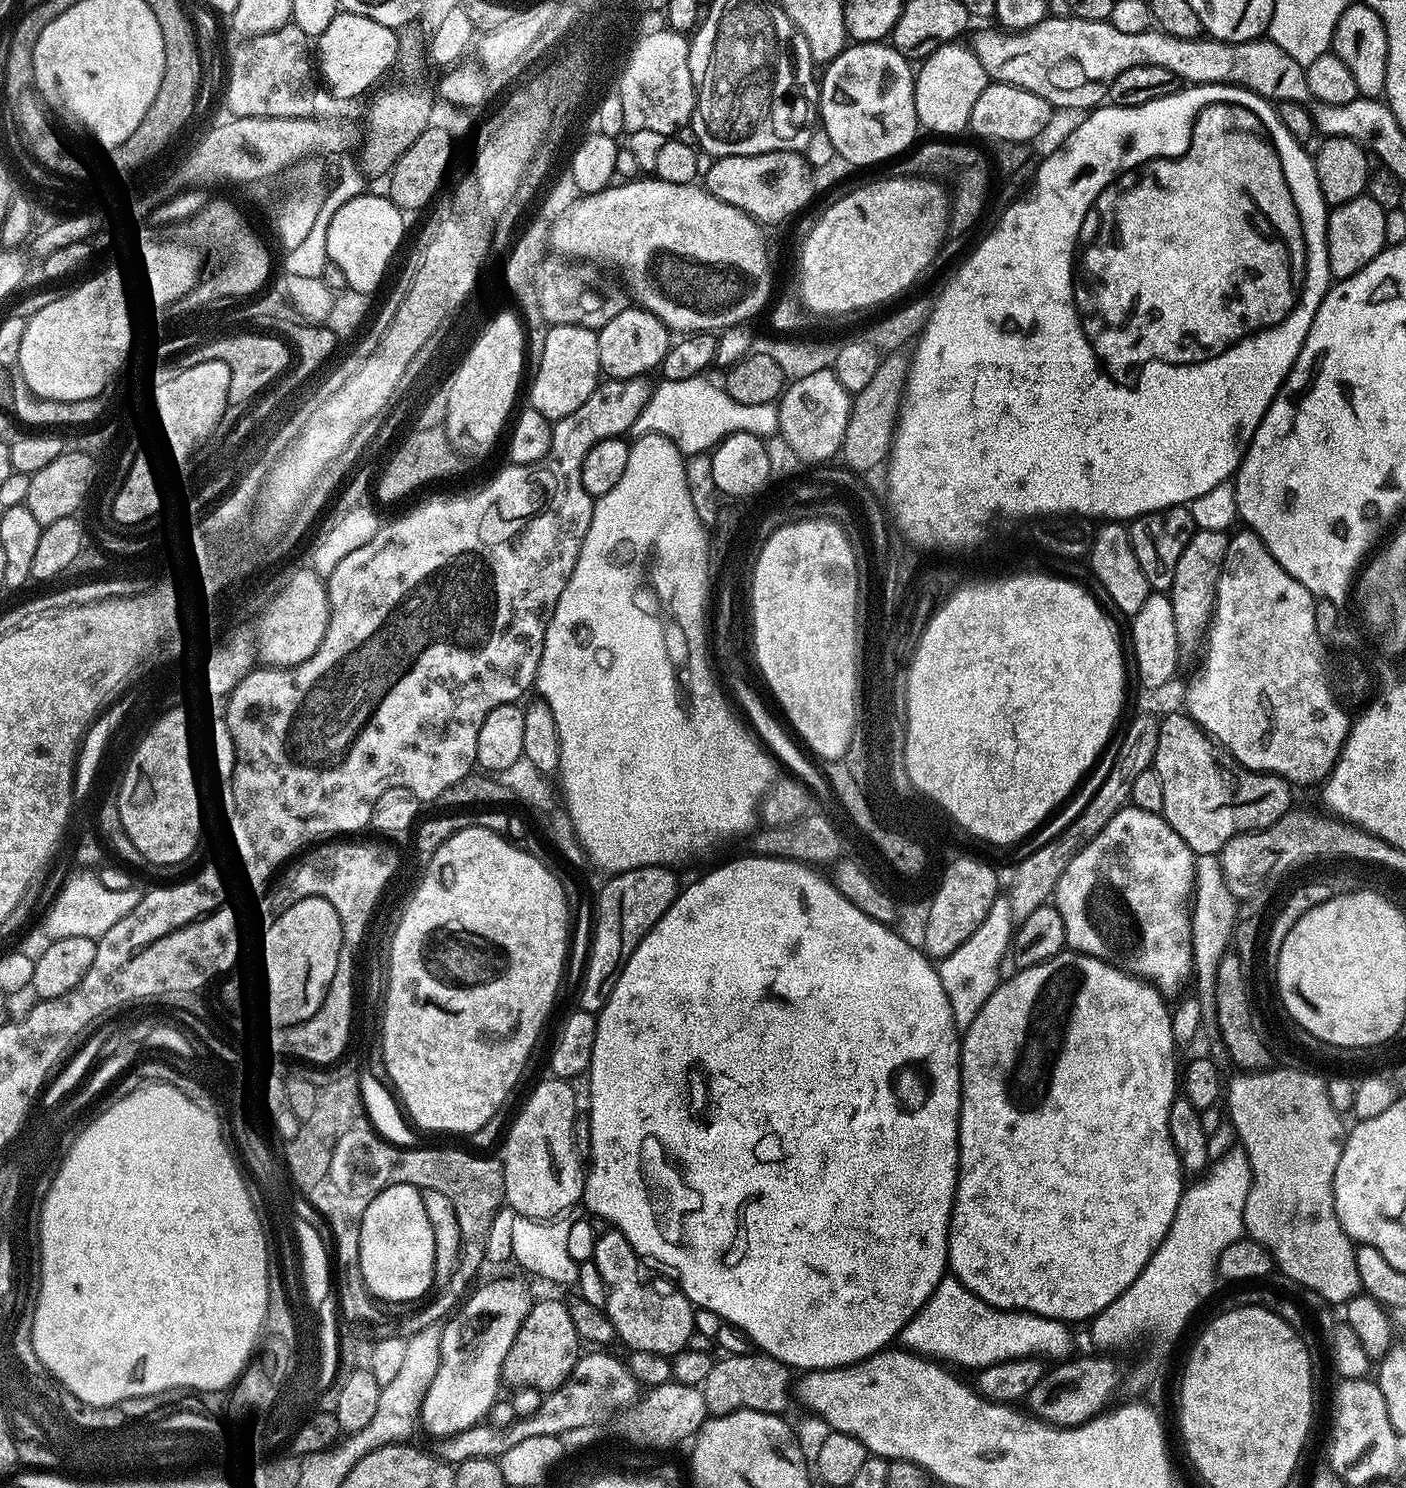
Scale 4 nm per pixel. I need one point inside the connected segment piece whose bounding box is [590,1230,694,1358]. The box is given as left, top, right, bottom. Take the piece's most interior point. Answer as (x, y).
(649, 1313)

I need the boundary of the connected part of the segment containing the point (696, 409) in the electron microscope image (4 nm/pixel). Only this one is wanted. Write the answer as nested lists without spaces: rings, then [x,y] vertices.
[[[707,377],[663,379],[654,389],[650,402],[635,420],[635,435],[660,433],[671,438],[686,456],[705,452],[734,433],[750,433],[761,438],[773,437],[779,431],[779,409],[773,404],[748,406],[732,398],[725,387],[716,386]]]

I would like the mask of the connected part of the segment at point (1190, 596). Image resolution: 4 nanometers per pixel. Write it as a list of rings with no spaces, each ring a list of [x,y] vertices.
[[[1197,530],[1190,538],[1182,558],[1178,558],[1178,570],[1174,570],[1174,582],[1170,589],[1174,606],[1174,626],[1178,630],[1181,653],[1188,654],[1201,647],[1212,623],[1212,611],[1216,608],[1216,587],[1224,565],[1229,537],[1218,530]]]

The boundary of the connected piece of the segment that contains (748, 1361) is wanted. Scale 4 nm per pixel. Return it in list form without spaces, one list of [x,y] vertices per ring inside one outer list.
[[[753,1354],[751,1356],[725,1355],[724,1360],[717,1359],[712,1365],[709,1376],[702,1385],[704,1401],[712,1416],[725,1416],[740,1409],[755,1412],[783,1413],[790,1400],[790,1389],[794,1376],[788,1365],[772,1356]]]

